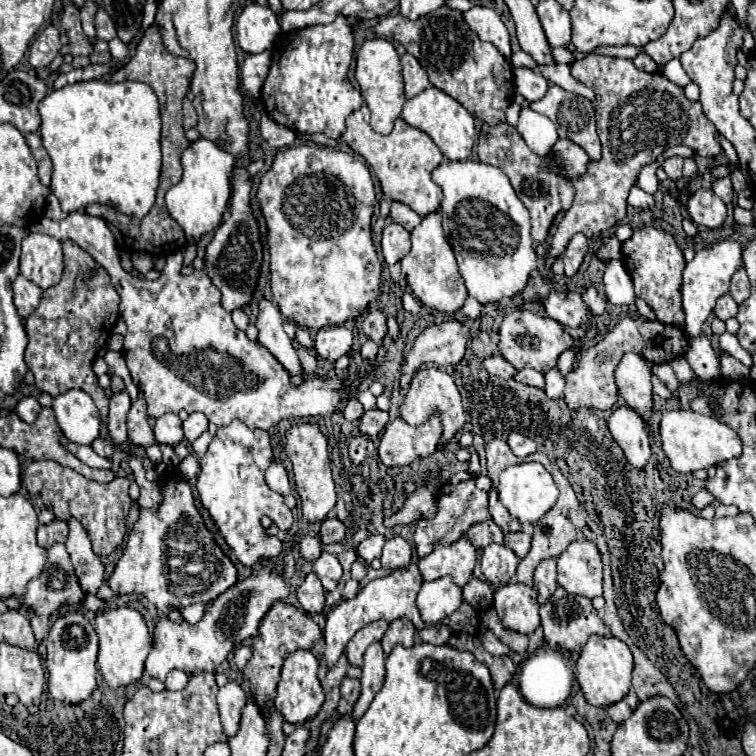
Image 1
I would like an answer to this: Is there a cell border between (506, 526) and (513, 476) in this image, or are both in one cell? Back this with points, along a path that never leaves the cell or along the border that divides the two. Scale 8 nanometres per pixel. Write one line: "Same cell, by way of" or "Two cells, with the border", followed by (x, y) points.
Two cells, with the border (497, 489), (499, 500), (501, 500), (503, 506), (505, 506), (505, 508), (509, 510), (509, 514), (511, 514), (513, 522), (518, 522), (521, 525)

